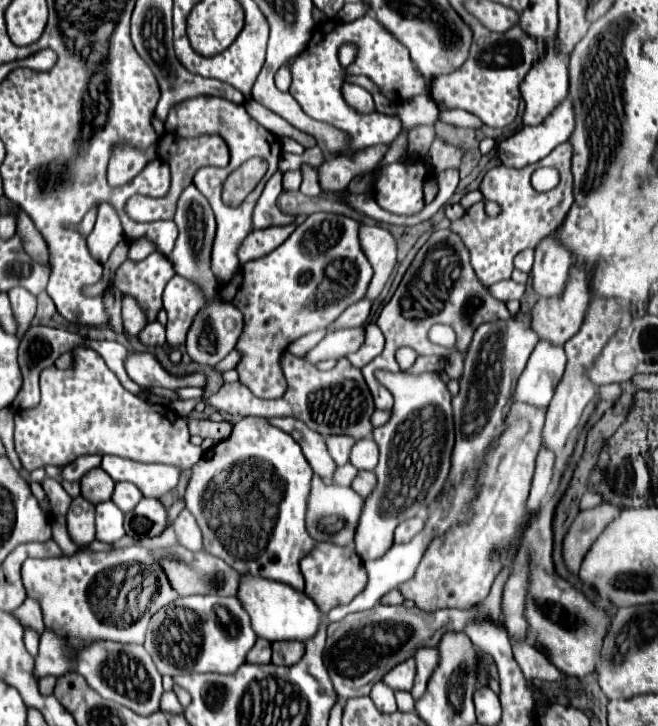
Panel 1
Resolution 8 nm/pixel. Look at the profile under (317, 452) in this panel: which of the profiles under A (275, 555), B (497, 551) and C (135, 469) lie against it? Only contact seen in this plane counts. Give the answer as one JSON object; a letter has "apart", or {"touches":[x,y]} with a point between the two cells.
{"A":{"touches":[295,441]},"B":"apart","C":"apart"}

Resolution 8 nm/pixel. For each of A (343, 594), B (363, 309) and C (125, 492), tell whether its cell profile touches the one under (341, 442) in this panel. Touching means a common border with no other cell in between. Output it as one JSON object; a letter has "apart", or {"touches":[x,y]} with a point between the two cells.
{"A":"apart","B":"apart","C":"apart"}

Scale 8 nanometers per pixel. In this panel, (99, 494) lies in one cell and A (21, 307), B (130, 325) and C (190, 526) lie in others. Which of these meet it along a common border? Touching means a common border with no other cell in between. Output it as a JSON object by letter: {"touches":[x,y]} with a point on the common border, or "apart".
{"A":"apart","B":"apart","C":"apart"}

